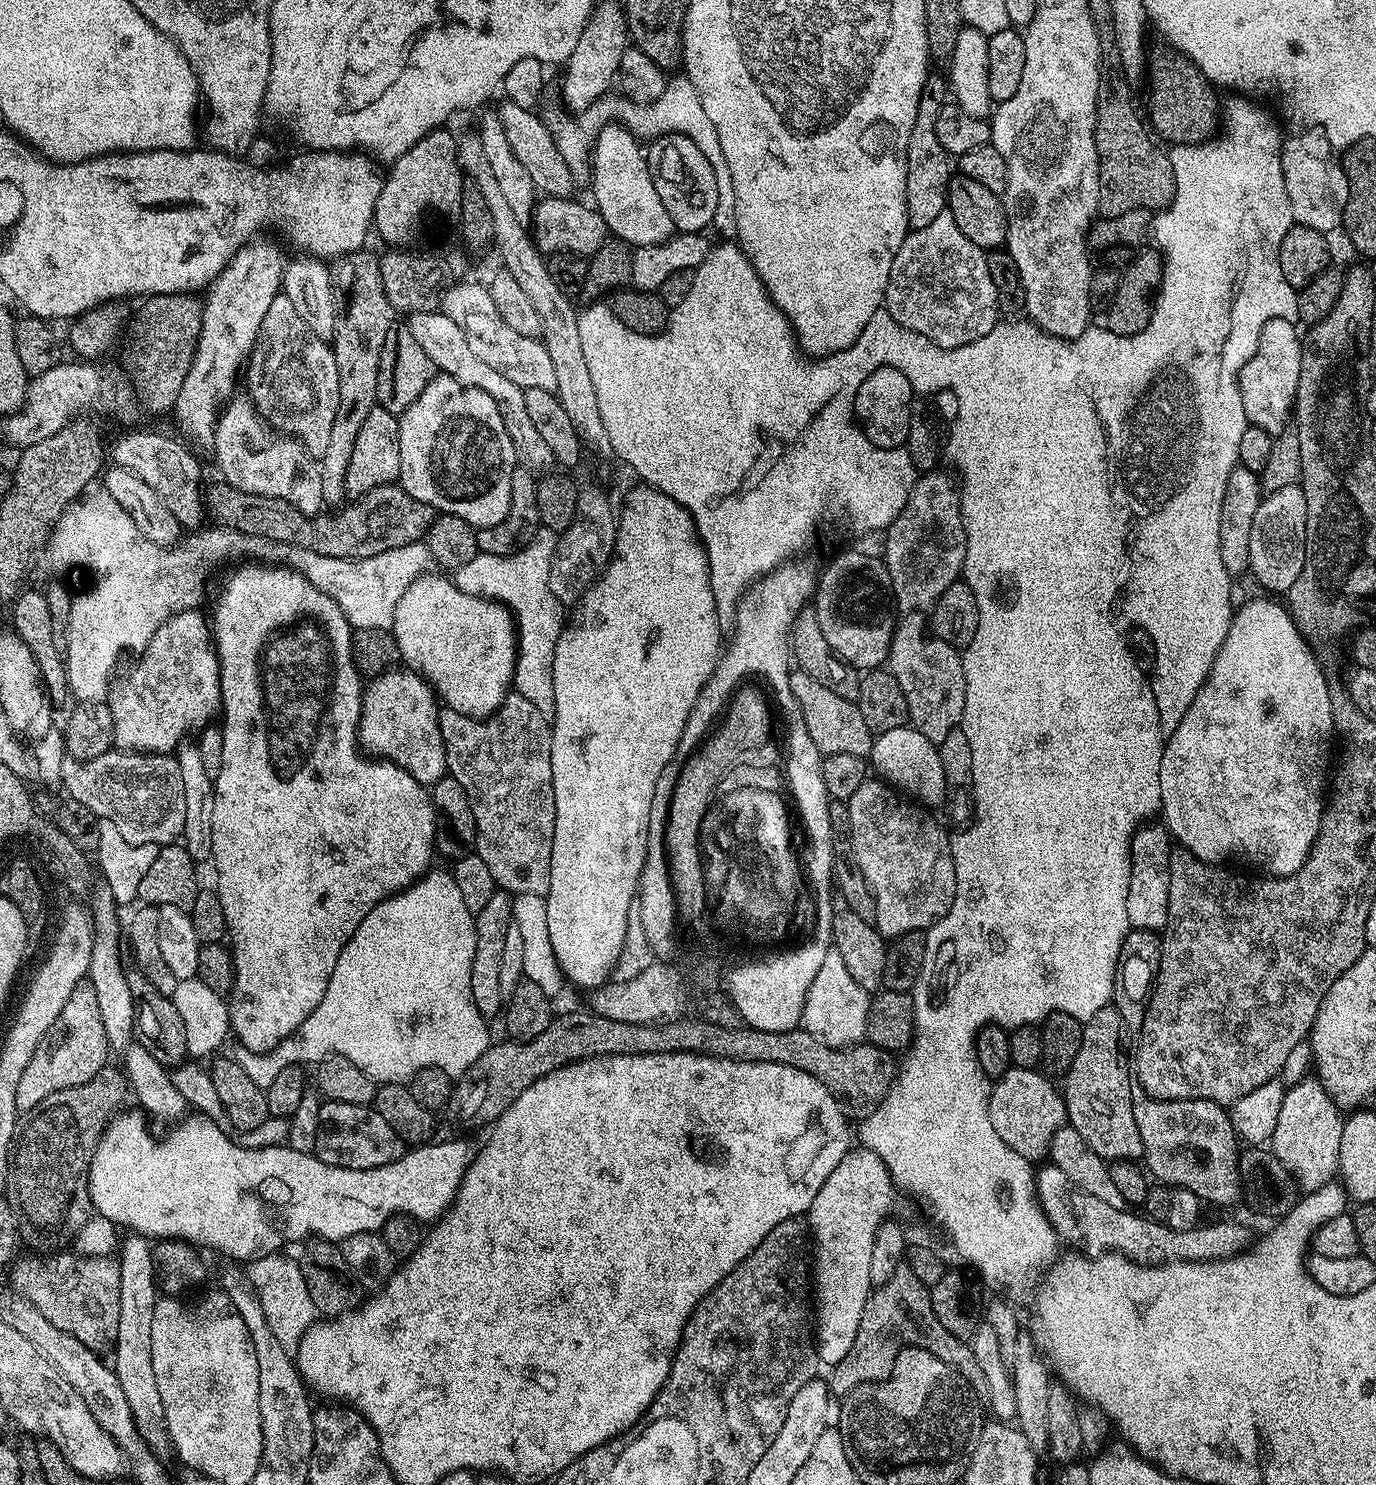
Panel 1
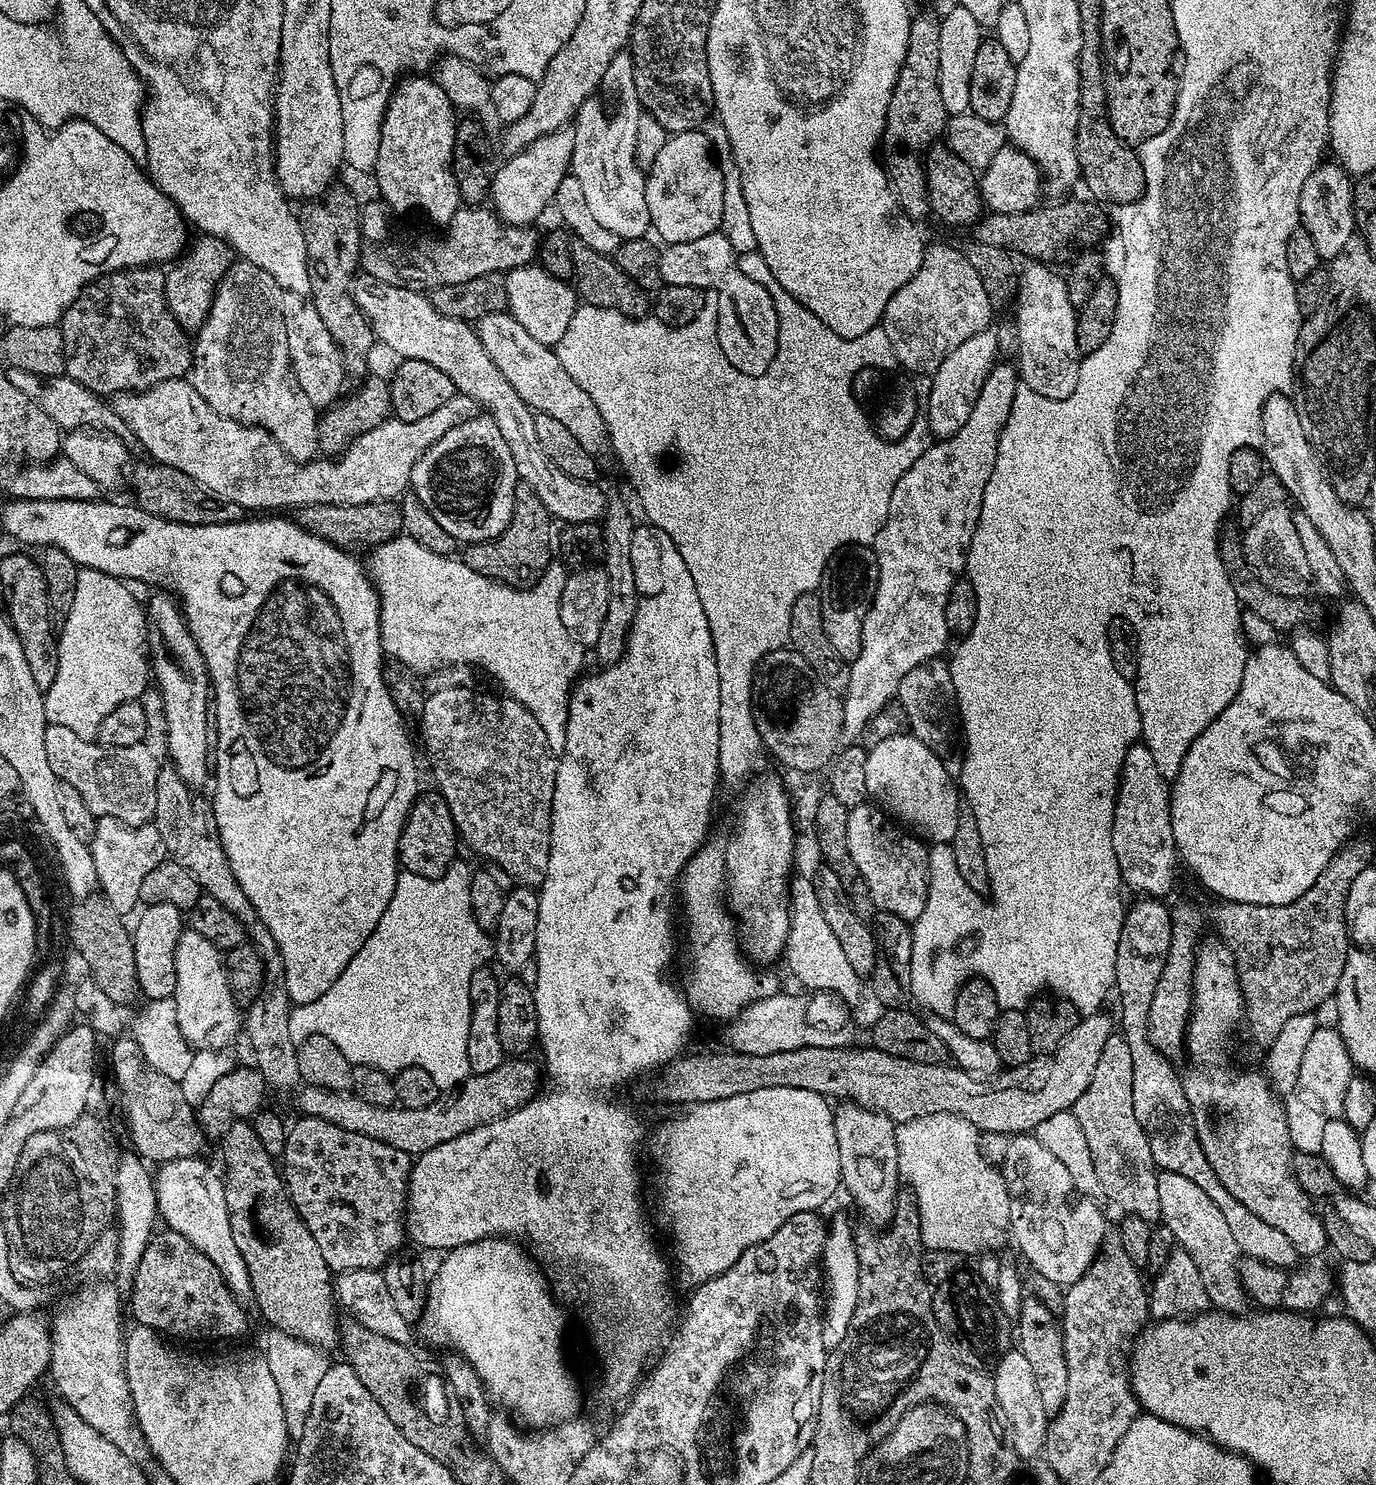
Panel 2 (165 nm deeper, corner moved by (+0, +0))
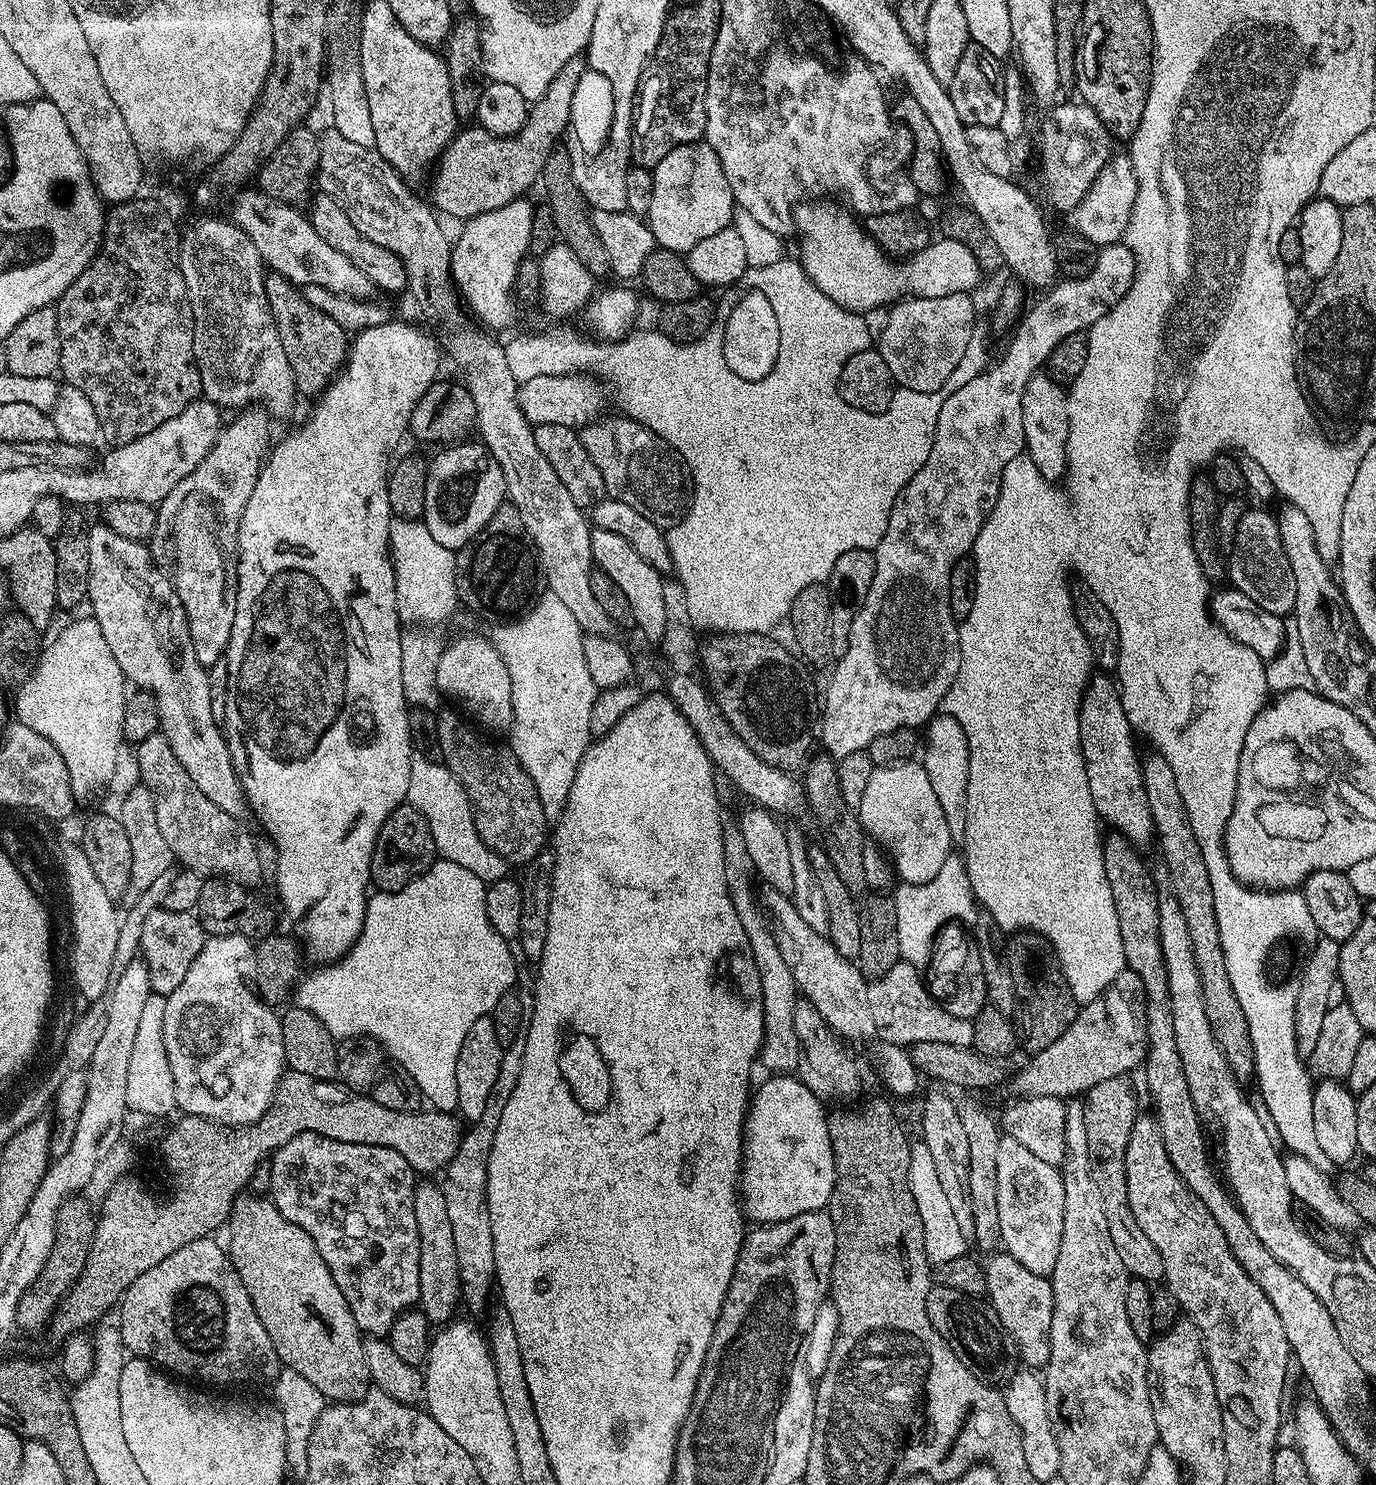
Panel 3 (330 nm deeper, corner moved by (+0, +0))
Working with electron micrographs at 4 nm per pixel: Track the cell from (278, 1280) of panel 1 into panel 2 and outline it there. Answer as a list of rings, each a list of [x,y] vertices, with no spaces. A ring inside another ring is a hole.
[[[279,1330],[269,1331],[264,1340],[262,1355],[266,1358],[266,1366],[270,1366],[270,1374],[278,1386],[278,1395],[282,1398],[282,1414],[286,1414],[286,1426],[289,1437],[293,1441],[302,1438],[302,1426],[306,1426],[306,1418],[310,1414],[310,1406],[314,1403],[316,1387],[322,1383],[323,1376],[330,1363],[329,1357],[314,1344],[307,1344]]]

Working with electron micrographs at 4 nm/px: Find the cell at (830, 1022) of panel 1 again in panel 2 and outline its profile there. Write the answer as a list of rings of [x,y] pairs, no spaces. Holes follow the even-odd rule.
[[[797,875],[790,884],[790,911],[786,917],[788,922],[788,938],[784,943],[783,959],[788,959],[789,970],[792,971],[793,978],[800,983],[797,985],[817,992],[833,992],[841,996],[848,1005],[856,1006],[856,1003],[860,1000],[862,977],[854,974],[846,954],[842,951],[842,946],[834,934],[834,930],[830,930],[826,917],[822,914],[822,905],[818,903],[818,894],[816,893],[813,877],[811,875],[799,876]]]

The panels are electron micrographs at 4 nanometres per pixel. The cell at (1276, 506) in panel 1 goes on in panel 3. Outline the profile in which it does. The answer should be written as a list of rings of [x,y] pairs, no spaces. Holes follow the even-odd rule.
[[[1260,506],[1245,510],[1238,522],[1230,551],[1232,553],[1226,556],[1226,576],[1231,587],[1258,602],[1262,610],[1270,610],[1270,614],[1281,618],[1287,617],[1287,612],[1289,615],[1296,607],[1296,583],[1290,562],[1286,562],[1286,550],[1282,550],[1282,538],[1278,538],[1275,515]]]

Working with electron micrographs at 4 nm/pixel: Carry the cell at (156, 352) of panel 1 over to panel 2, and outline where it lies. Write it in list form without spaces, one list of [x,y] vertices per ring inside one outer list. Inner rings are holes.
[[[203,234],[197,237],[197,240],[195,237],[185,247],[179,259],[164,272],[164,297],[168,303],[168,309],[172,312],[177,324],[188,334],[195,333],[204,325],[210,314],[210,306],[216,297],[216,288],[220,280],[238,259],[224,237]]]

